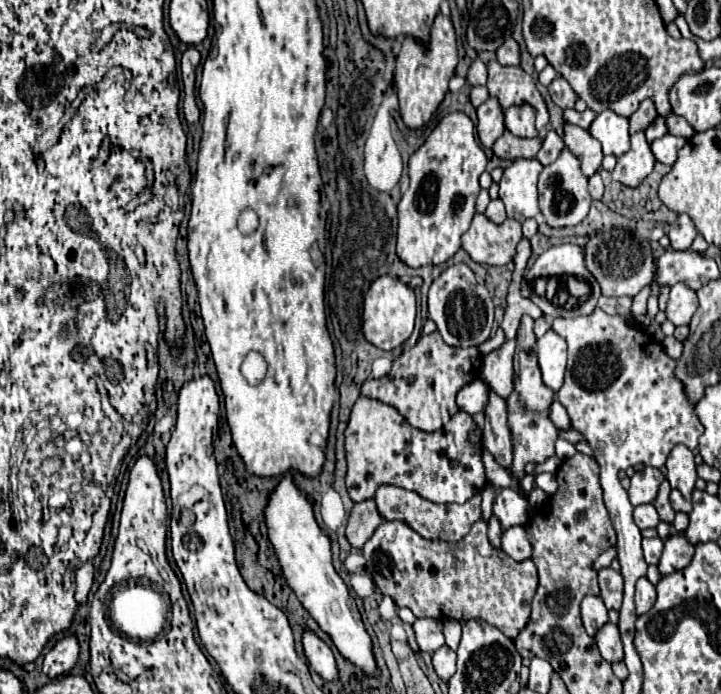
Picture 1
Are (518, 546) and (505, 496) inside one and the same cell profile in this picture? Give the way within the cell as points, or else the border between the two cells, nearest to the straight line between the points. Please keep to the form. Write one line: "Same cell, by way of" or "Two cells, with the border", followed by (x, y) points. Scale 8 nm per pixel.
Two cells, with the border (503, 532), (518, 525), (524, 526)

